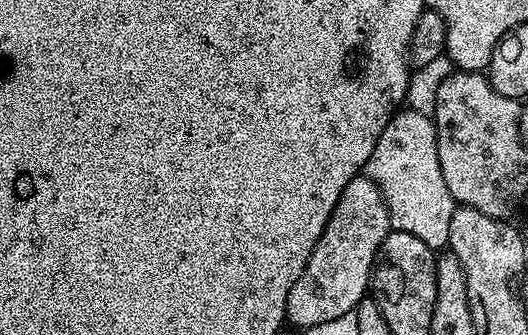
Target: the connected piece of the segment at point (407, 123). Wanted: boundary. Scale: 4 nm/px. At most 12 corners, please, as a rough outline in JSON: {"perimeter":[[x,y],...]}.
{"perimeter":[[408,106],[364,174],[393,231],[447,247],[456,205],[436,126]]}

